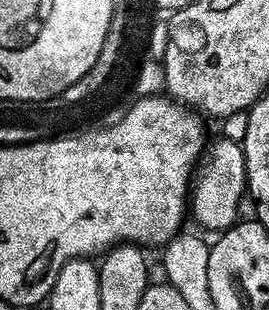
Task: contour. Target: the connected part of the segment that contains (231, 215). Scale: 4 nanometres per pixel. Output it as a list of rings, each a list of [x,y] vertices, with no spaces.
[[[216,139],[213,143],[211,140],[206,155],[207,158],[199,164],[194,175],[194,186],[190,191],[190,215],[205,227],[205,232],[219,233],[237,222],[240,198],[245,198],[248,186],[248,171],[244,168],[244,148],[237,140],[236,143],[232,139]]]

